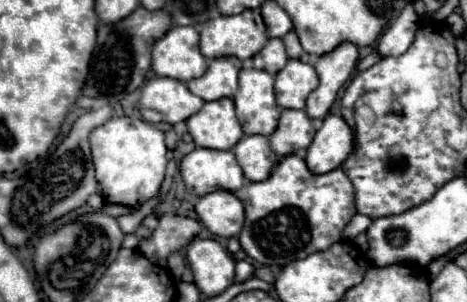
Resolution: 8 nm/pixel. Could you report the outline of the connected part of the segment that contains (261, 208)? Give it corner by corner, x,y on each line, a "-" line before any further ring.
296,153
286,155
272,169
268,179
248,183
236,189
234,195
246,209
246,221
238,237
240,245
262,265
284,267
290,261
332,247
342,239
346,223
356,215
354,187
348,175
340,167
314,175
308,171
306,161

